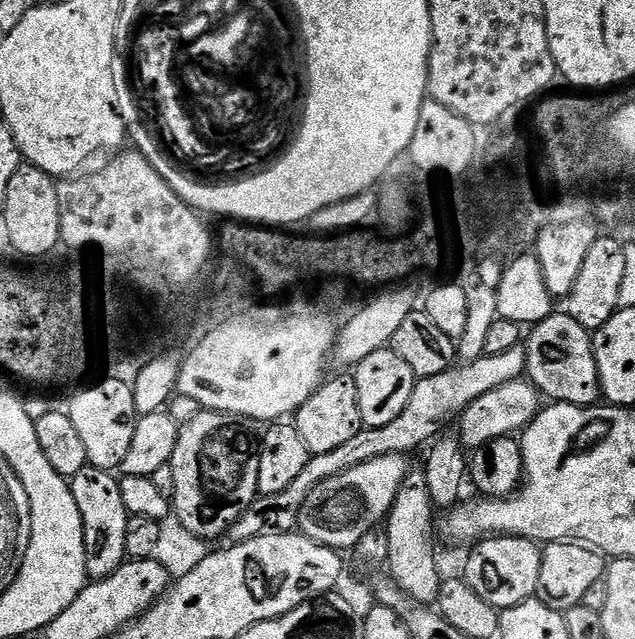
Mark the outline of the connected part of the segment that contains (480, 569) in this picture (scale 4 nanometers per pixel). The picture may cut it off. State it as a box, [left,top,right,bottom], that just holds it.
[462,536,541,611]

